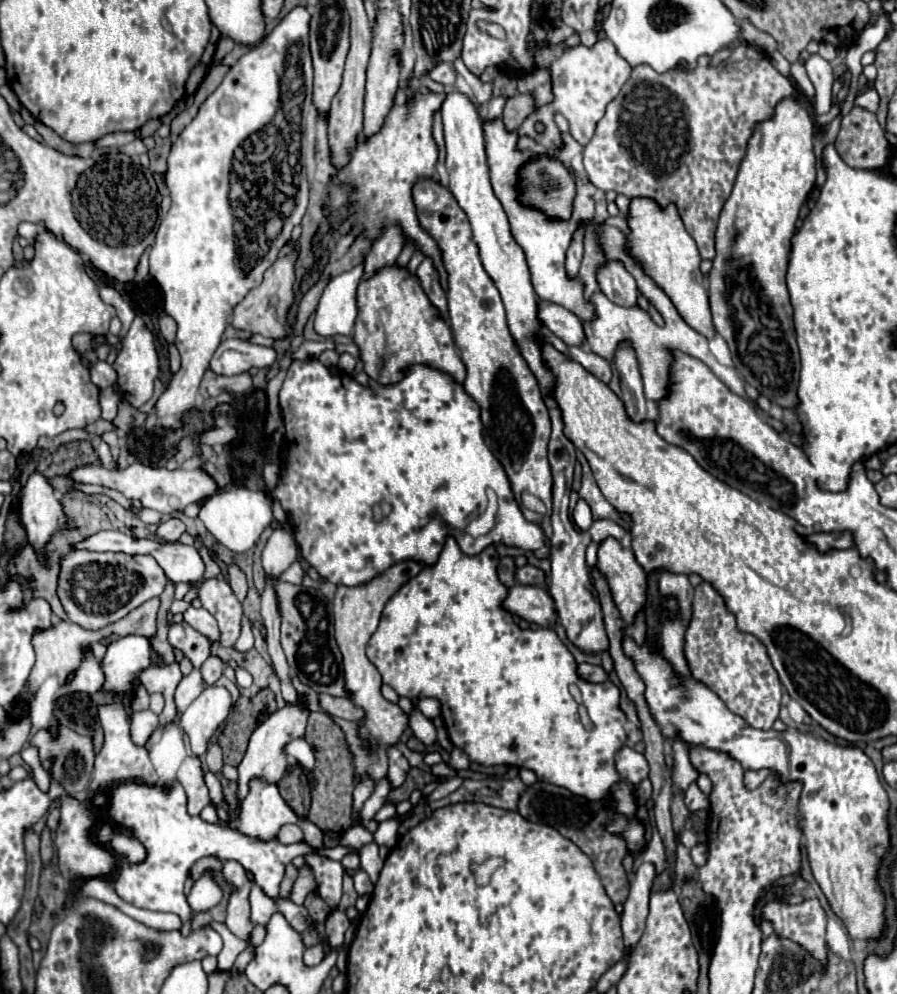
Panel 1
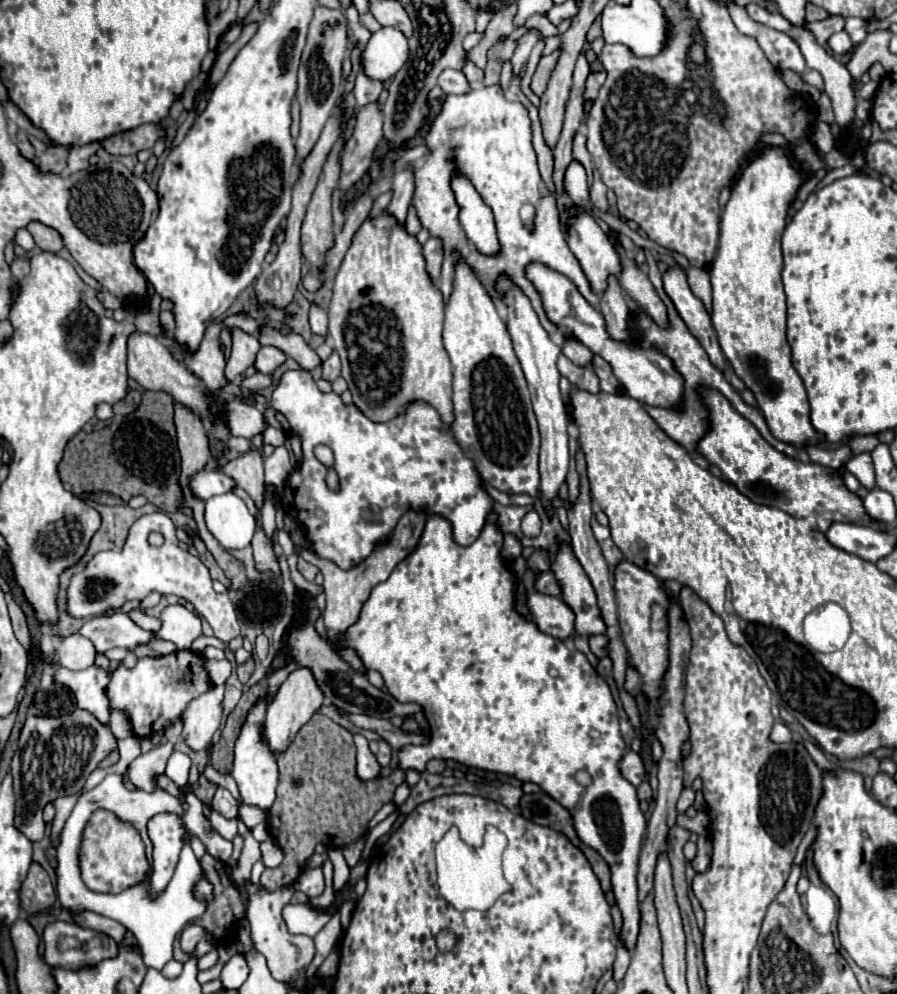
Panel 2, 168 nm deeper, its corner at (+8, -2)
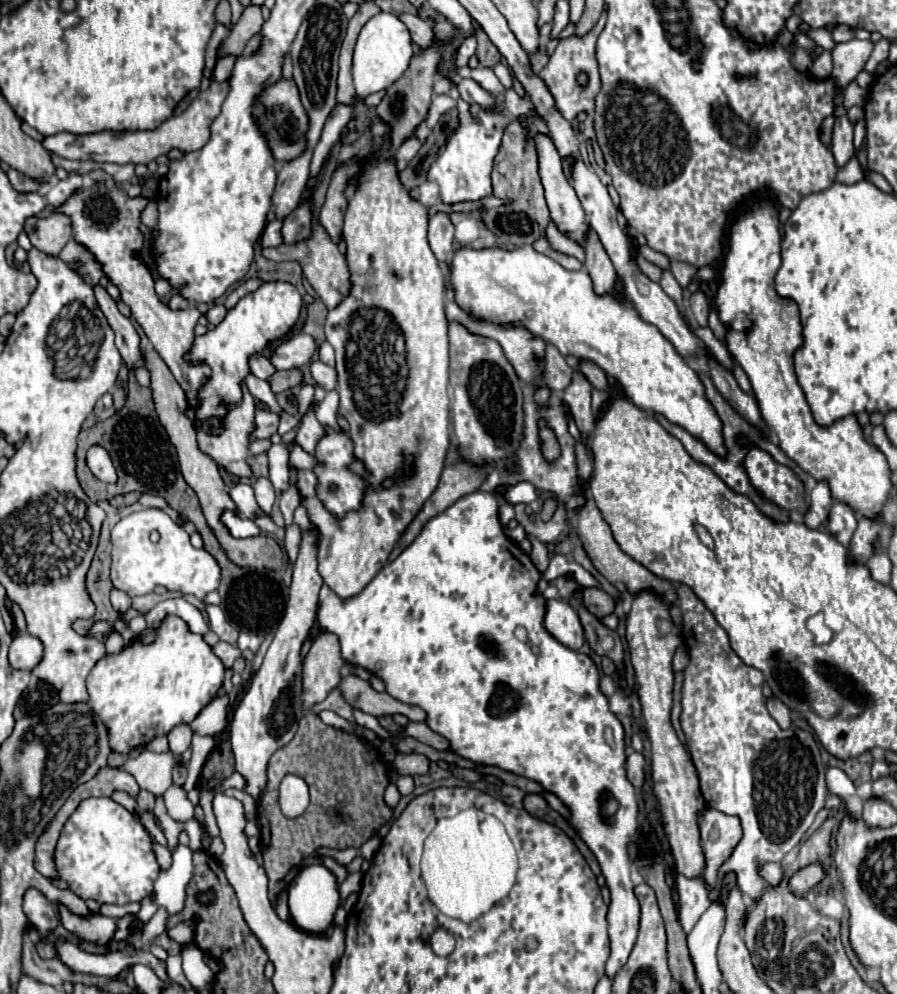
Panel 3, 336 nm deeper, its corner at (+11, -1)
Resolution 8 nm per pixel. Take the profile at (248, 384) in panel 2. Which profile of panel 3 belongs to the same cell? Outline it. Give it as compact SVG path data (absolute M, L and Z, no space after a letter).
M300 370L274 372L274 374L270 376L270 380L268 380L268 384L270 384L270 388L272 388L272 392L274 392L274 394L284 392L284 390L288 390L288 388L292 388L292 386L300 384L300 382L302 382L302 374L300 374Z

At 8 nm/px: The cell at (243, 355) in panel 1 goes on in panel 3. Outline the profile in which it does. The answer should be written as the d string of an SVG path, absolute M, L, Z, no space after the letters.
M296 334L292 338L282 340L274 348L274 352L270 356L270 362L276 370L292 370L292 368L298 368L302 364L308 364L314 350L316 350L316 346L314 346L312 336Z

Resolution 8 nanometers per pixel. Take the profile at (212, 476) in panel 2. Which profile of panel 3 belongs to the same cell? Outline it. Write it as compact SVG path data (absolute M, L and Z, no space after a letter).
M236 484L232 488L228 488L228 496L234 500L234 504L238 506L238 510L246 516L246 518L256 518L262 514L262 510L258 508L256 500L254 500L254 490L248 484Z

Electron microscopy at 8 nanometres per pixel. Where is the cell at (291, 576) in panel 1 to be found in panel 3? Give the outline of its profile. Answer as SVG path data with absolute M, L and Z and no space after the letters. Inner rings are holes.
M472 492L464 498L460 498L458 502L454 502L450 508L446 508L444 512L436 514L434 518L430 518L424 528L420 530L420 534L416 536L416 540L390 564L386 564L376 578L356 596L350 598L348 602L336 598L336 594L332 594L332 590L328 590L328 586L322 586L320 590L320 608L318 608L318 626L320 632L330 632L338 636L340 642L340 652L342 658L346 662L358 664L362 668L366 668L368 672L372 672L374 676L380 676L386 684L386 692L390 696L394 696L400 702L412 704L412 706L420 706L426 712L426 720L428 726L436 732L440 732L448 742L450 742L450 750L466 760L478 762L478 764L486 764L486 766L498 766L506 772L530 778L534 782L538 782L544 790L554 792L564 806L570 808L570 824L576 828L578 836L586 842L586 846L594 852L602 874L606 878L606 886L610 890L610 906L608 906L608 934L610 934L610 958L606 964L606 974L610 978L614 978L614 974L626 964L632 946L636 942L638 936L638 924L640 924L640 904L634 896L634 884L630 880L630 868L632 868L632 856L630 856L630 844L634 840L634 836L638 834L638 802L636 802L636 790L634 786L628 782L626 778L626 770L624 770L624 762L626 762L626 752L624 752L624 730L620 720L610 712L608 708L608 698L604 696L604 692L600 690L600 678L598 678L598 670L594 666L594 662L578 652L572 650L564 644L560 644L552 634L546 632L544 628L544 610L546 610L546 600L542 596L536 596L536 584L540 580L540 572L536 570L536 566L532 564L532 560L528 558L528 554L524 554L520 550L520 546L512 540L506 538L506 534L502 532L502 524L498 518L498 502L494 498L494 494L490 492ZM516 626L524 626L528 630L528 638L530 644L522 644L520 640L516 640L514 630Z

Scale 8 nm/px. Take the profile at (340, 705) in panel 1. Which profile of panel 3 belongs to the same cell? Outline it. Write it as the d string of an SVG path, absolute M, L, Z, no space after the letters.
M410 722L406 728L402 728L400 736L402 736L402 738L404 738L404 736L416 738L416 740L420 740L420 742L424 742L424 744L436 748L436 750L448 750L446 738L440 736L440 734L436 734L436 732L432 732L426 722Z

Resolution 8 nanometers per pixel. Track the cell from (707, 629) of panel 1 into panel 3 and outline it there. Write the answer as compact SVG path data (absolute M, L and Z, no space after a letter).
M676 586L676 594L684 620L682 638L690 654L690 662L684 668L680 724L690 746L692 762L700 778L700 790L706 806L728 816L738 816L742 822L742 838L736 844L734 852L720 866L718 878L722 880L730 872L736 874L736 888L752 902L746 910L748 914L750 908L754 908L768 890L768 882L760 874L760 868L768 862L782 862L784 856L798 846L800 838L810 828L816 814L824 808L824 800L828 796L828 788L824 782L824 764L820 760L818 744L810 732L800 730L800 738L796 740L794 730L780 730L776 720L768 714L766 698L762 694L764 676L760 674L760 670L746 666L740 656L730 648L728 634L716 622L714 614L698 600L698 596L688 586Z

